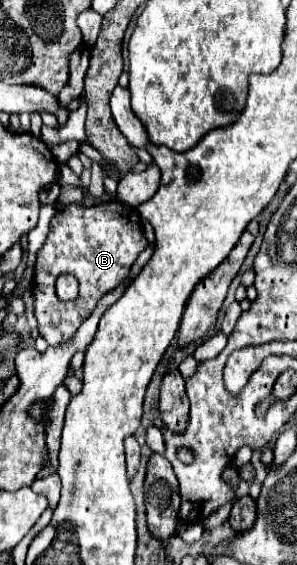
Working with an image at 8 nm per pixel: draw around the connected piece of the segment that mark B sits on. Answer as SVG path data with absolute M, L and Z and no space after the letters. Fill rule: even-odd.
M120 200L102 202L96 206L68 204L58 210L50 222L50 232L44 246L38 252L34 270L34 308L38 318L38 330L42 338L56 346L80 328L80 324L92 314L98 300L114 290L128 278L138 254L148 246L142 230L142 220L136 208L126 206ZM62 272L70 272L80 282L80 294L76 300L62 302L54 292L54 282Z

